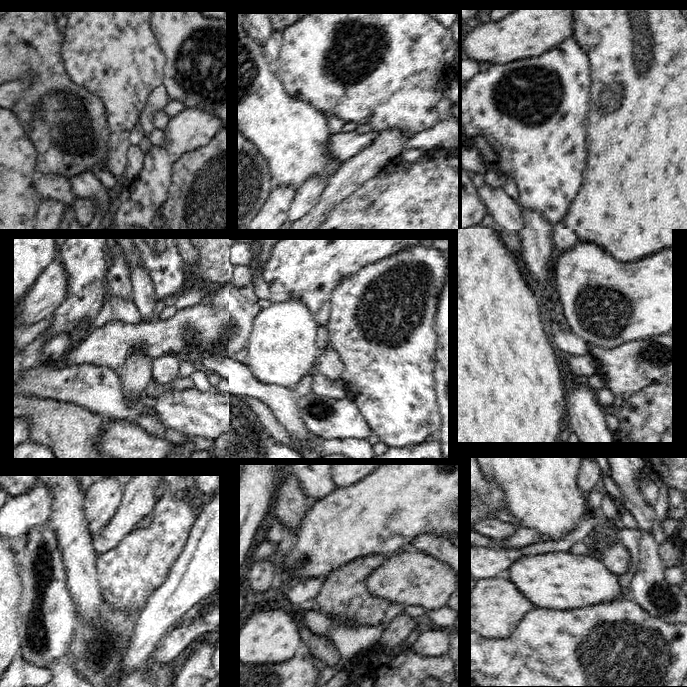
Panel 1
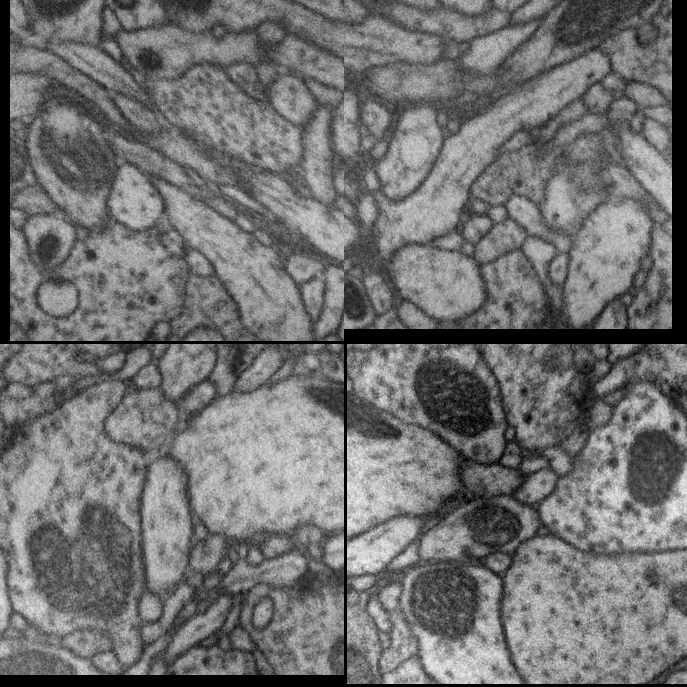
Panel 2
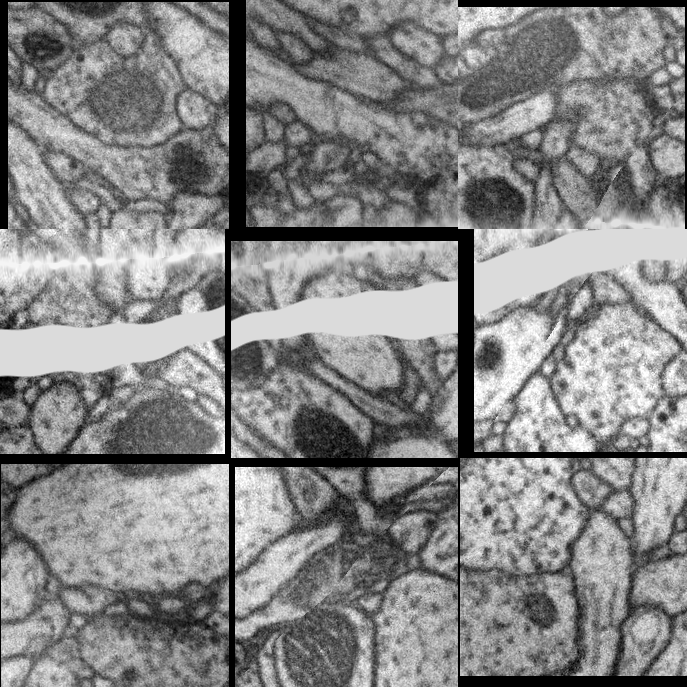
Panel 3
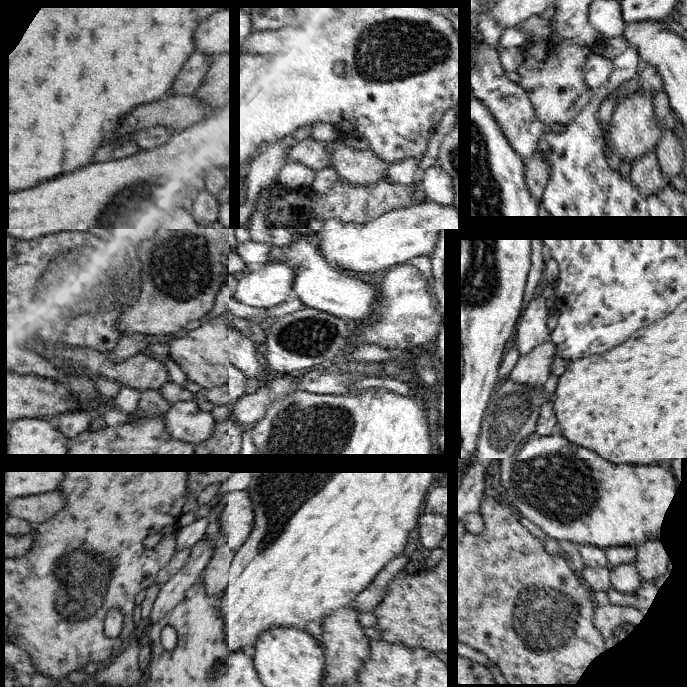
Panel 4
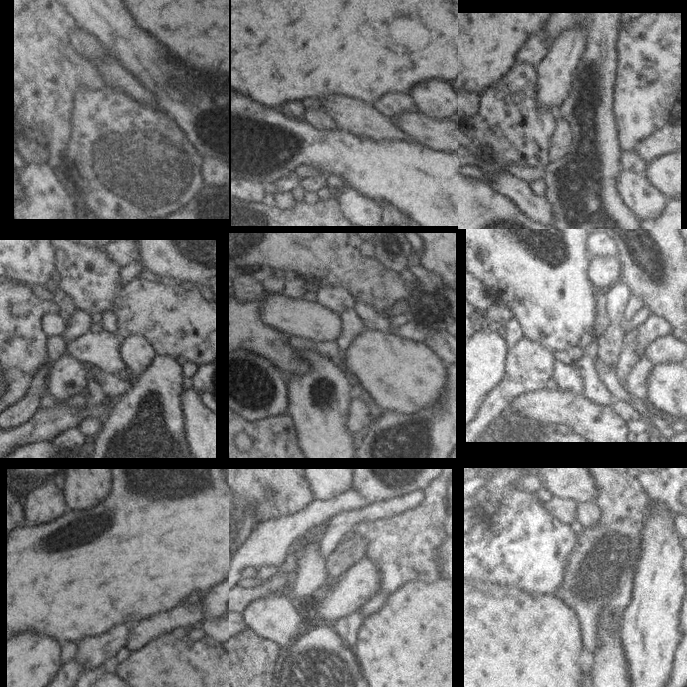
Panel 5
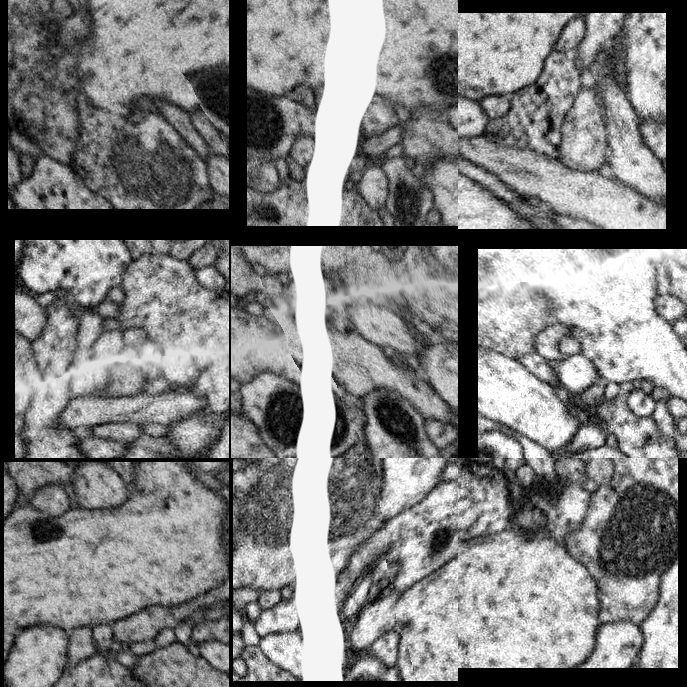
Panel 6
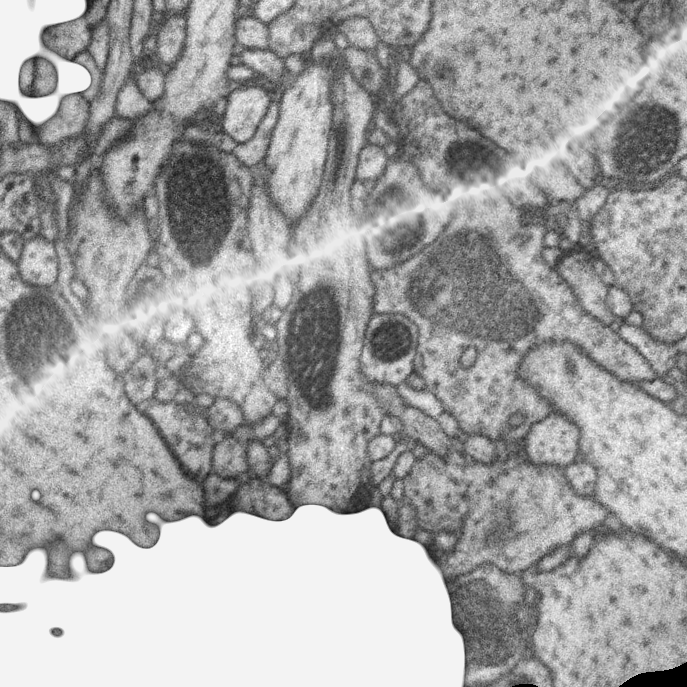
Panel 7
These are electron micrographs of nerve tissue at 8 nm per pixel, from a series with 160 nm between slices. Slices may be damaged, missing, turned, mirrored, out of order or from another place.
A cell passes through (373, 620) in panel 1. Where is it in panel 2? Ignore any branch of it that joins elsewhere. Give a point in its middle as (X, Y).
(209, 305)

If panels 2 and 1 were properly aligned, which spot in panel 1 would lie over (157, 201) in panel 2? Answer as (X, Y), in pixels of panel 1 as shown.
(264, 630)

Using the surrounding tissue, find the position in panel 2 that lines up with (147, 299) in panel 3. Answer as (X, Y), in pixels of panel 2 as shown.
(303, 313)

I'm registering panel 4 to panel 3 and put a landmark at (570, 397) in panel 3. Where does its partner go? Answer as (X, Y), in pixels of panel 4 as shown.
(550, 114)

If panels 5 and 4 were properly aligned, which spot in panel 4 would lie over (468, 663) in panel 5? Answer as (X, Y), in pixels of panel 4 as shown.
(643, 385)

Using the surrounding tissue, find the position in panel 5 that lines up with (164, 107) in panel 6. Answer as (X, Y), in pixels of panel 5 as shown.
(165, 119)

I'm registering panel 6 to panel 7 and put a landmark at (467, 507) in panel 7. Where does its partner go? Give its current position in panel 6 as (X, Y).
(90, 406)

